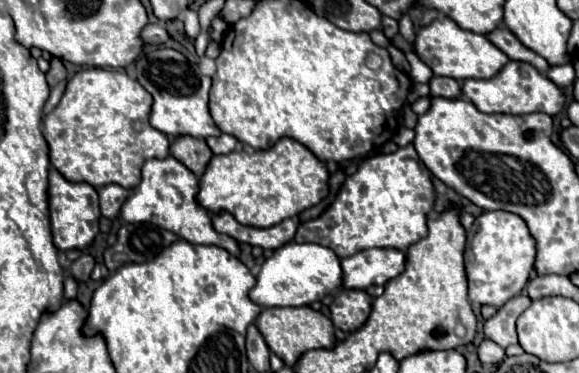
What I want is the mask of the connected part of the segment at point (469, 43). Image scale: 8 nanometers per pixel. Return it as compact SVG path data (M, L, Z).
M447 16L433 20L429 26L417 28L413 52L433 70L435 76L449 76L455 80L467 80L467 78L489 80L509 62L509 58L499 48L493 48L493 44L489 44L485 36L461 30Z

